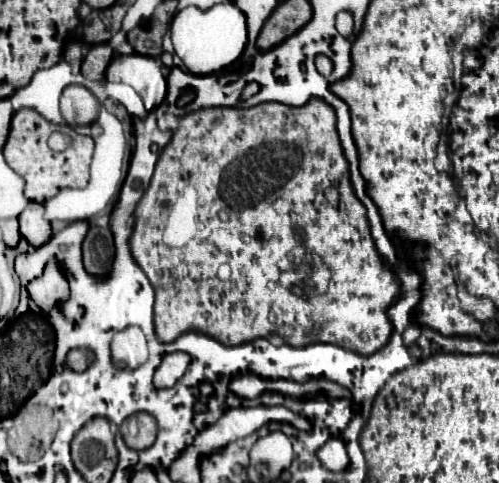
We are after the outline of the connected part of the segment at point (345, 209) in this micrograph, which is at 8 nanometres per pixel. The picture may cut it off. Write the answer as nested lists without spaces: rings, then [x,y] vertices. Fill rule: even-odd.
[[[311,99],[303,107],[289,107],[283,103],[261,103],[261,105],[255,105],[249,109],[213,107],[213,109],[199,109],[195,113],[181,117],[179,129],[173,133],[173,139],[163,149],[163,153],[157,161],[157,167],[155,167],[155,173],[153,173],[151,185],[135,209],[135,225],[133,225],[129,245],[131,245],[131,255],[133,255],[135,263],[145,271],[147,279],[151,281],[151,285],[155,289],[155,333],[163,343],[175,341],[181,333],[195,329],[199,333],[207,333],[209,337],[215,337],[217,341],[223,341],[225,345],[239,345],[243,341],[253,341],[255,337],[279,335],[285,339],[287,345],[293,345],[293,347],[303,347],[309,343],[333,343],[343,349],[355,351],[359,355],[371,355],[377,349],[381,349],[391,337],[391,323],[387,321],[385,311],[387,311],[387,305],[391,305],[395,301],[395,297],[399,295],[399,283],[393,279],[393,275],[385,269],[385,265],[377,257],[377,249],[375,249],[375,243],[369,233],[369,221],[365,215],[365,207],[353,195],[353,189],[349,183],[349,165],[341,151],[339,135],[335,129],[335,111],[325,101]],[[183,185],[193,185],[199,193],[199,207],[201,207],[199,231],[187,247],[169,247],[163,243],[163,229],[167,225],[167,215],[169,215],[171,203],[177,201],[177,197],[183,191]],[[223,263],[227,263],[231,267],[231,277],[227,281],[217,277],[217,269]]]

